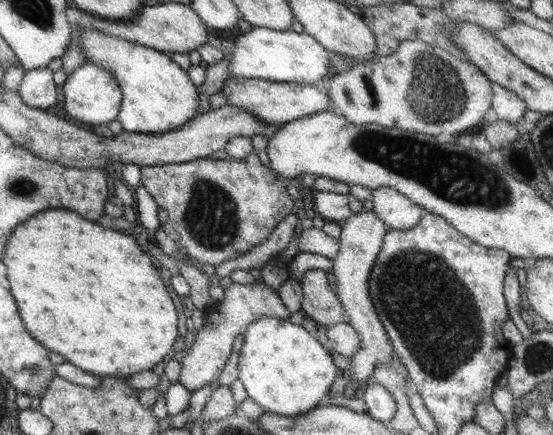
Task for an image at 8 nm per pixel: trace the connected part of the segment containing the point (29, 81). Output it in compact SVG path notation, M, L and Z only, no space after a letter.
M47 67L25 72L17 92L28 107L47 109L57 104L59 96L52 74Z

